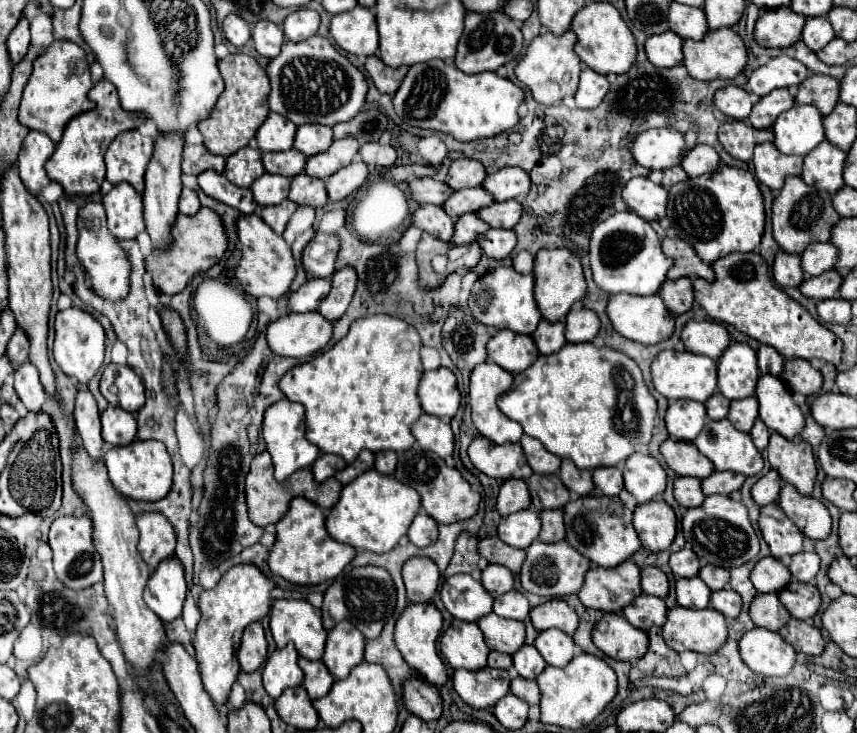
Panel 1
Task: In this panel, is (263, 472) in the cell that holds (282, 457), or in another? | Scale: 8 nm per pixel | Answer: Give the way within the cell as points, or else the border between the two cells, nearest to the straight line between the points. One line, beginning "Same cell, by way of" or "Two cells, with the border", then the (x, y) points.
Two cells, with the border (266, 450), (271, 456), (274, 476), (277, 481), (285, 481), (287, 477), (290, 477), (295, 471), (299, 471), (299, 469), (311, 468)

